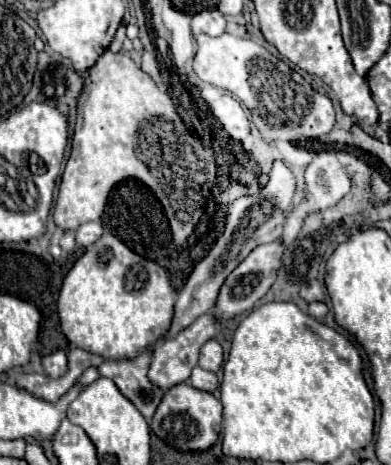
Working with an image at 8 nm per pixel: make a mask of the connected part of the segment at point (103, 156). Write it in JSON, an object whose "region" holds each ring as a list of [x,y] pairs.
{"region":[[[107,49],[87,71],[87,79],[83,85],[87,91],[87,99],[79,113],[79,123],[75,125],[71,143],[71,155],[61,177],[61,189],[53,213],[55,223],[61,229],[75,231],[85,221],[99,221],[111,187],[123,179],[135,177],[149,185],[157,195],[169,217],[173,241],[177,245],[183,245],[185,239],[193,233],[199,217],[203,215],[207,197],[211,195],[211,187],[215,183],[217,165],[213,149],[205,147],[201,139],[185,127],[171,97],[163,93],[157,83],[139,65],[135,65],[135,61],[127,53],[111,53]]]}

